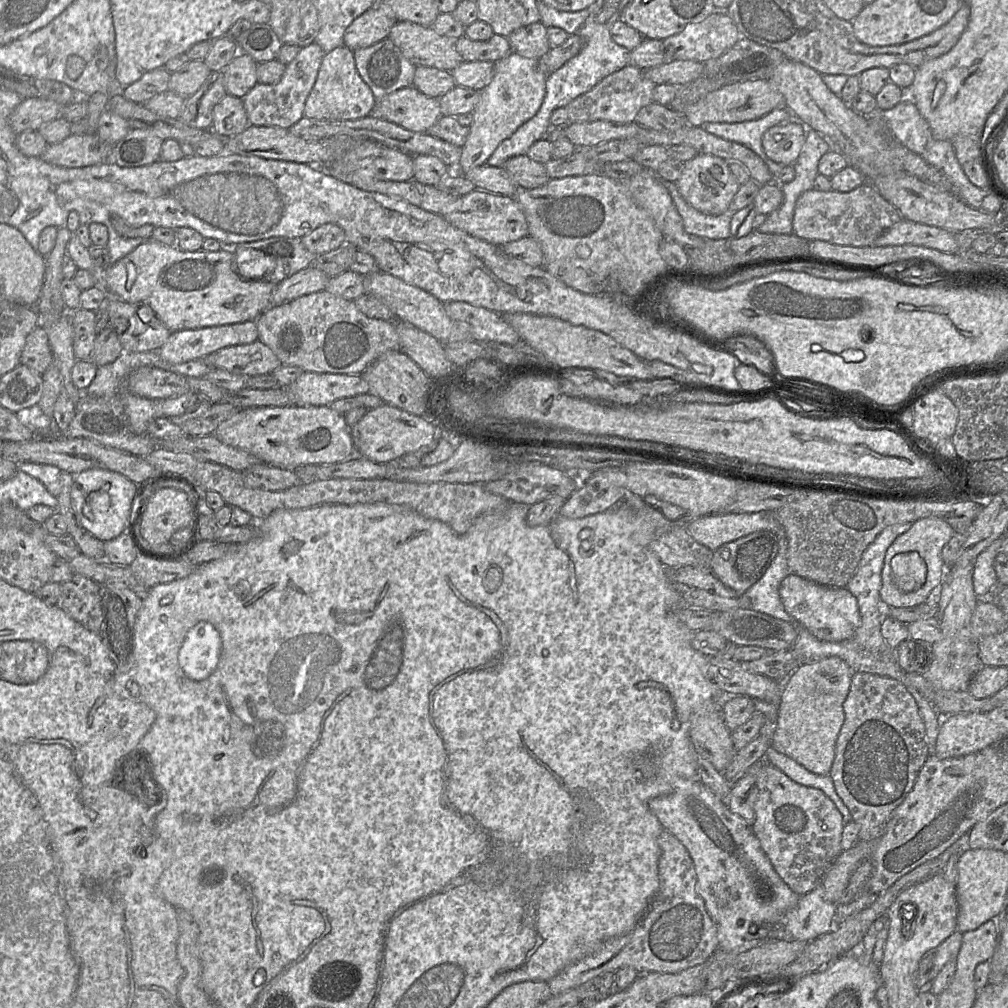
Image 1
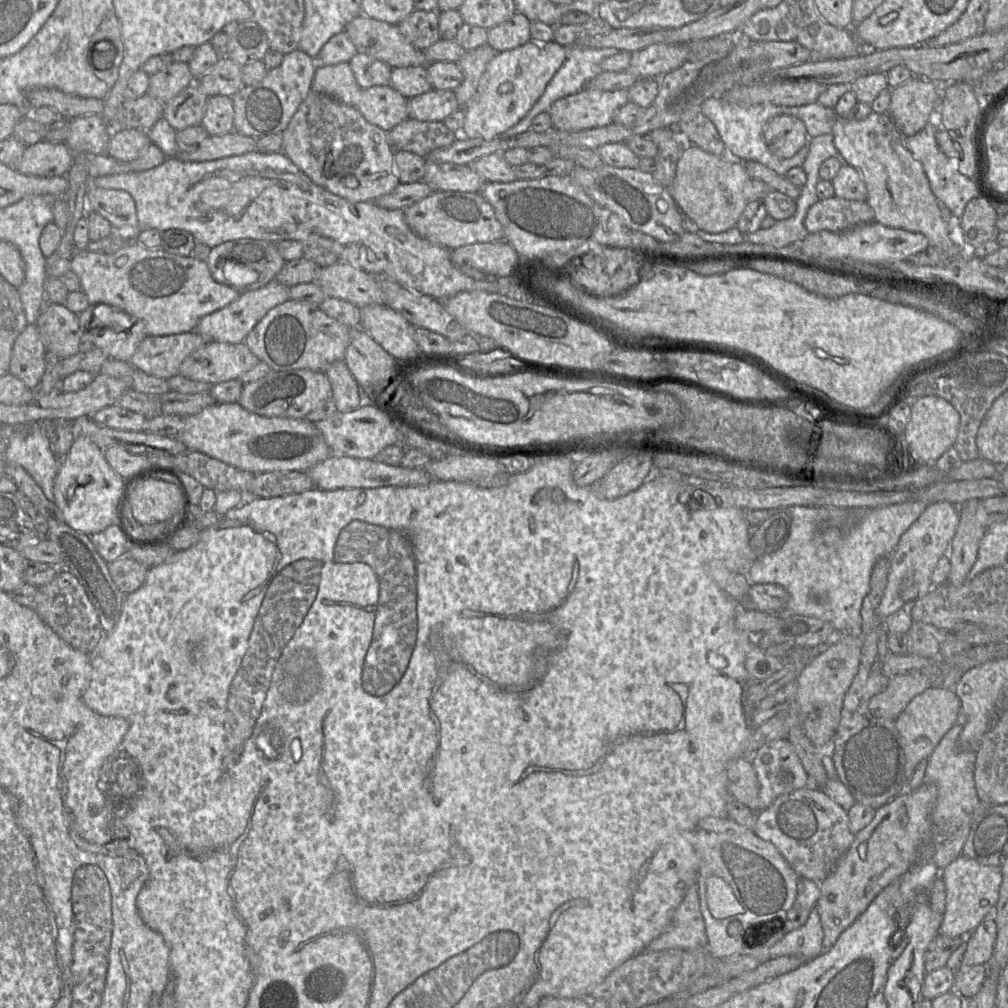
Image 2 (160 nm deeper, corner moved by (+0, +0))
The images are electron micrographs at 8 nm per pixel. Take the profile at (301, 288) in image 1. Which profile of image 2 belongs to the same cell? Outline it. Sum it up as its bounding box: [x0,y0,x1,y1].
[194,280,290,344]

